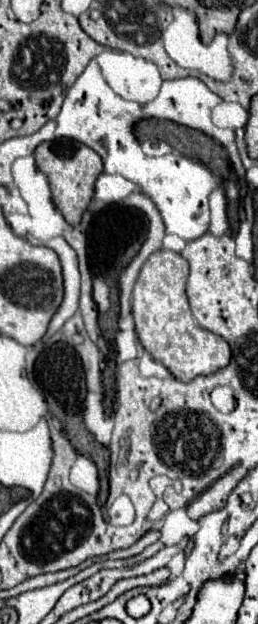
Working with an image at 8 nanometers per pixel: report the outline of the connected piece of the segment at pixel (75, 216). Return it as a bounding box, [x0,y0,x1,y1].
[36,140,104,226]

